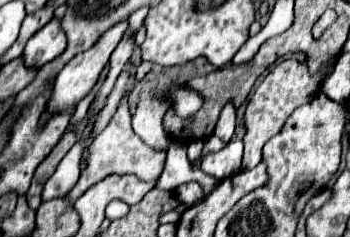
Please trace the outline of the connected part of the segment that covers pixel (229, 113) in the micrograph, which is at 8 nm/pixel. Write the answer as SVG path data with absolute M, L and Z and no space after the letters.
M232 102L227 103L223 110L221 110L221 116L219 116L219 122L215 126L215 136L219 136L223 142L229 142L231 136L233 136L233 130L236 126L236 109Z

